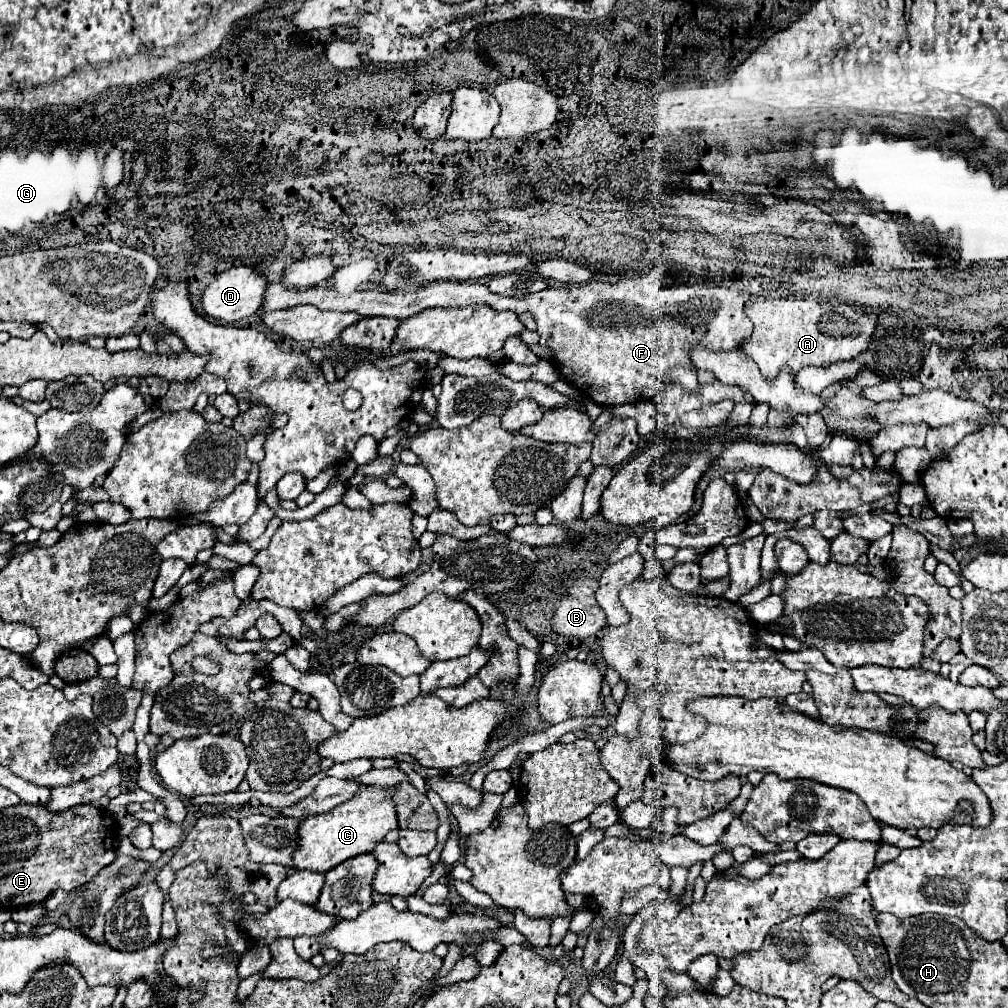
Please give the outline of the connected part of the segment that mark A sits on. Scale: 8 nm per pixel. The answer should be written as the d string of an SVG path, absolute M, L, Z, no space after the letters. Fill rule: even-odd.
M783 296L783 298L771 298L771 300L755 300L747 302L745 306L747 318L753 322L753 336L743 342L743 352L749 354L757 364L765 378L775 378L783 366L789 366L793 372L801 370L803 366L829 366L833 362L851 360L859 352L867 348L869 336L873 334L877 320L871 314L865 314L861 306L849 306L843 302L825 302L809 296Z

